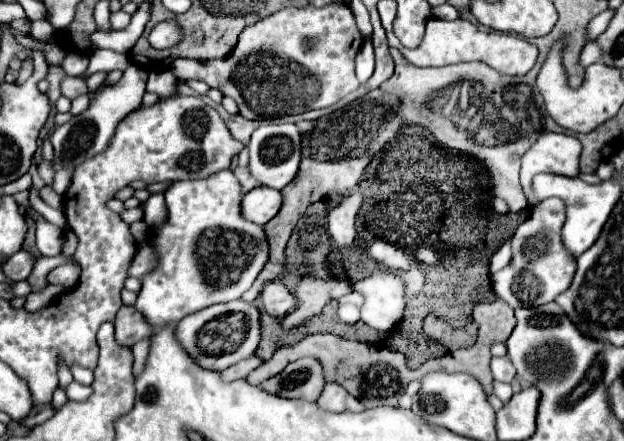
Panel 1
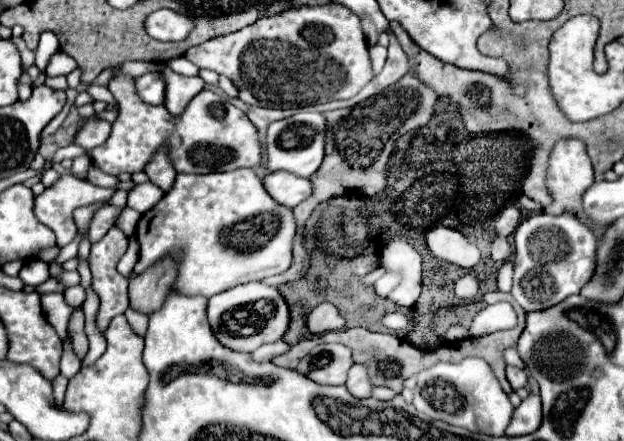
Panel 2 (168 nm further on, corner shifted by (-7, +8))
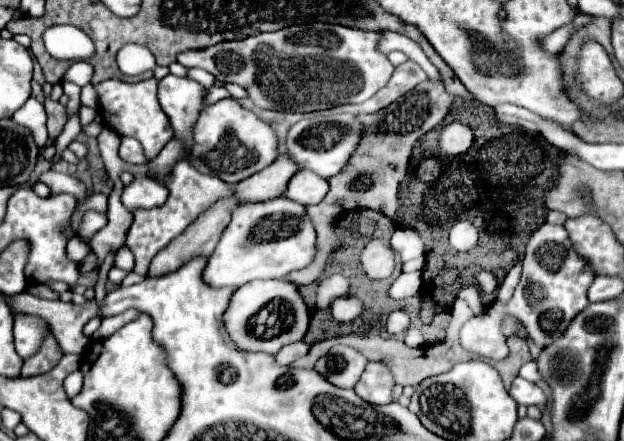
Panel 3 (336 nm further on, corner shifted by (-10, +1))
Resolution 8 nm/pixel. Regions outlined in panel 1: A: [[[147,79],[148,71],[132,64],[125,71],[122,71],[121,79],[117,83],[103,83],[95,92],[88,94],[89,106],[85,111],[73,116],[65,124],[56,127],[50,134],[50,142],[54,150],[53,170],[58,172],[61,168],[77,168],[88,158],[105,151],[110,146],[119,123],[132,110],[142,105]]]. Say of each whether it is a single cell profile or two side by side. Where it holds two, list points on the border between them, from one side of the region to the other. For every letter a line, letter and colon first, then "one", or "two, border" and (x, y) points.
A: one

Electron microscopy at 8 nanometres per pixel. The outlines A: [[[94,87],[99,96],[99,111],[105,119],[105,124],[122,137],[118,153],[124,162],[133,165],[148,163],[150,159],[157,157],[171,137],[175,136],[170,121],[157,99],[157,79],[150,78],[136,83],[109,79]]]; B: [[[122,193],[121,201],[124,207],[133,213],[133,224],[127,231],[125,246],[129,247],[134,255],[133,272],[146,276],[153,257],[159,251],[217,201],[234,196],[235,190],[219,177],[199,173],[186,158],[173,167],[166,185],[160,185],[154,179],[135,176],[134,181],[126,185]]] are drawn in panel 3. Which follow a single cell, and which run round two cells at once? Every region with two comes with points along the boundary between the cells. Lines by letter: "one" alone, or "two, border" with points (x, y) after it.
A: two, border (121, 136), (133, 137), (141, 145), (143, 154), (149, 159)
B: two, border (166, 185), (167, 197), (163, 204), (153, 208), (138, 208), (132, 211)

